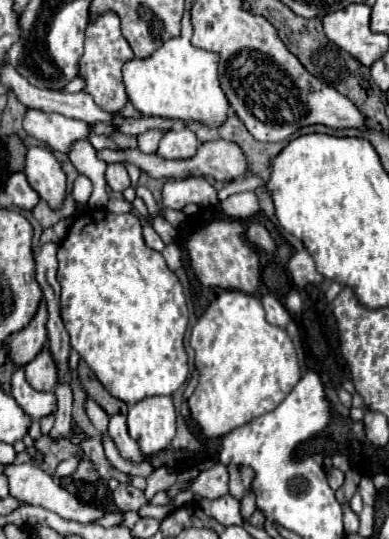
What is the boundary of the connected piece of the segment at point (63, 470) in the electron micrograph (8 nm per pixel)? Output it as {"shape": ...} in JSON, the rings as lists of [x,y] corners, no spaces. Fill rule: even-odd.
{"shape":[[[69,458],[69,460],[63,460],[57,470],[55,470],[55,476],[63,478],[63,476],[71,476],[71,472],[75,472],[75,468],[79,466],[79,458]]]}

